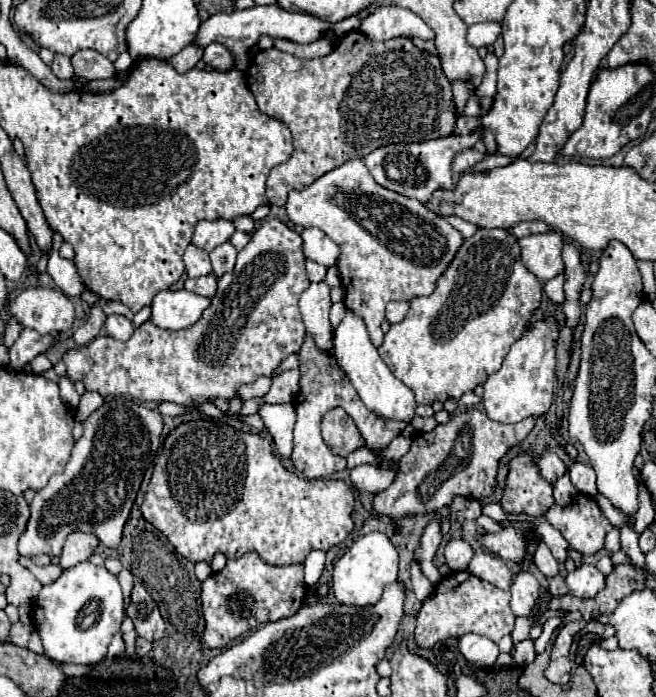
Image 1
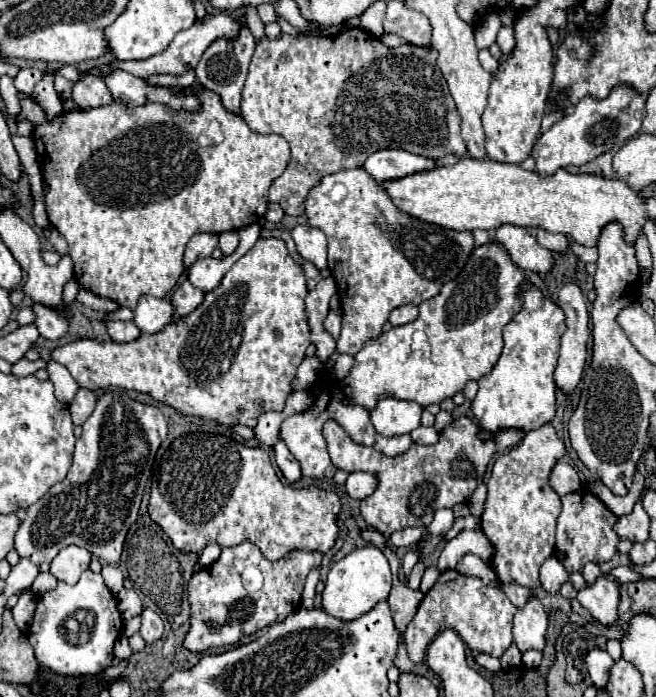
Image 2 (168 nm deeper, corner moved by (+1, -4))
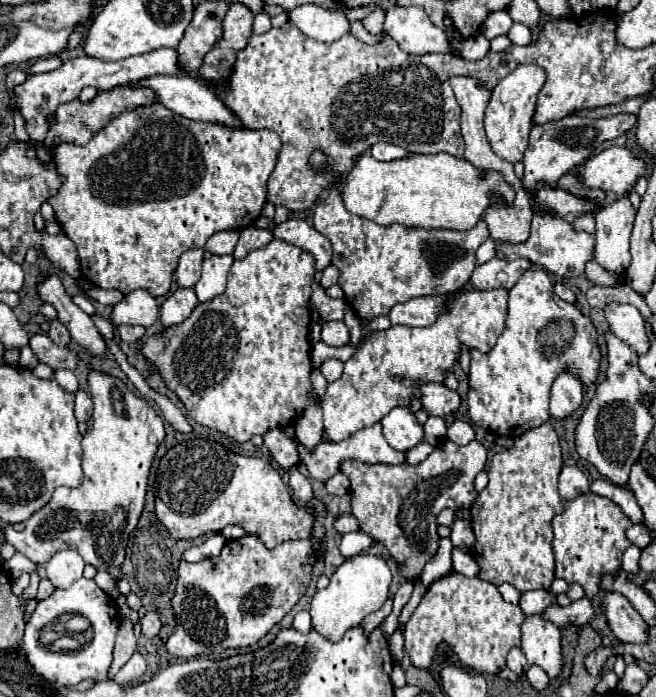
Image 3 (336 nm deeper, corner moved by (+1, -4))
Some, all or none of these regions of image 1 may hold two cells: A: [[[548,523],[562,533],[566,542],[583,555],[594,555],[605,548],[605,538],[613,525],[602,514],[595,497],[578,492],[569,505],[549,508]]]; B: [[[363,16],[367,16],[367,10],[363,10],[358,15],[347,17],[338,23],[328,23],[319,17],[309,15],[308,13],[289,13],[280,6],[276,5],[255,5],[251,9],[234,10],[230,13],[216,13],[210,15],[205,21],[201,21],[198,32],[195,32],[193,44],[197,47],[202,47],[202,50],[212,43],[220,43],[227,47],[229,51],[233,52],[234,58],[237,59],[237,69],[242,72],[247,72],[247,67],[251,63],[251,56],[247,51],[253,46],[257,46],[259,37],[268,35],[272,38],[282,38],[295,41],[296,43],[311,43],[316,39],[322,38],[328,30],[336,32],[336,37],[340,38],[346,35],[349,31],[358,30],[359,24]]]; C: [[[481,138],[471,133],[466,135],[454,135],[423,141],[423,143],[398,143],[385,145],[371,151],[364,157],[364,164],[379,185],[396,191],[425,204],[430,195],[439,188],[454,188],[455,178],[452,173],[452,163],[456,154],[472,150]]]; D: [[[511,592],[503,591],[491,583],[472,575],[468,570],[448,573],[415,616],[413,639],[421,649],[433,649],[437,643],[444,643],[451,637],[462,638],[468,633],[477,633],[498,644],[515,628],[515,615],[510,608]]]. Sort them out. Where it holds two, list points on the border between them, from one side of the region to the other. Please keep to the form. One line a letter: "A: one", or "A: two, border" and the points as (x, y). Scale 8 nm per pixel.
A: one
B: one
C: one
D: one

